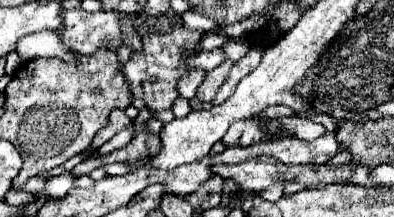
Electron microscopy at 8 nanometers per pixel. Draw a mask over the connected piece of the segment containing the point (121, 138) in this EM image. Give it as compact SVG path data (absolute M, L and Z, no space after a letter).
M134 124L126 126L126 130L118 132L112 140L108 140L102 148L98 148L98 152L100 152L100 154L108 154L108 152L112 152L112 150L116 150L116 148L122 148L122 146L126 146L126 144L132 140L132 136L134 136Z

